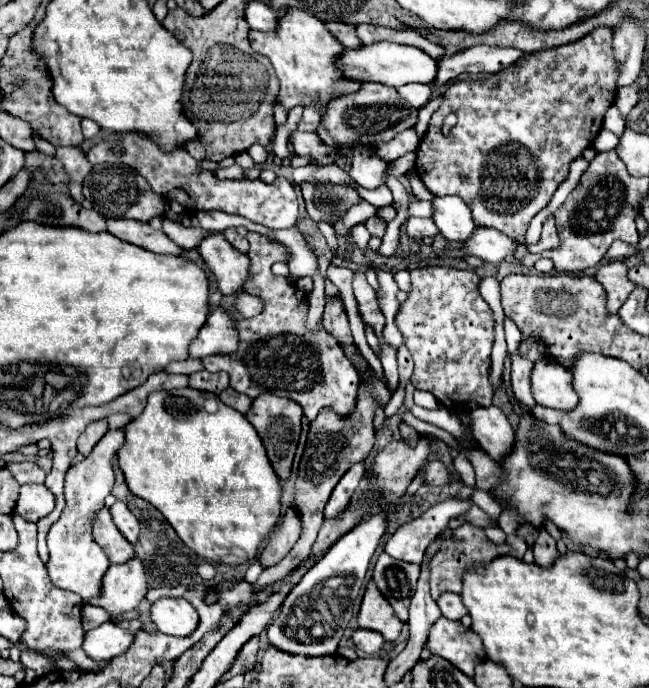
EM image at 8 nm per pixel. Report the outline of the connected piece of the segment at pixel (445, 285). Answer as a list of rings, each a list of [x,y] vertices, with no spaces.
[[[426,266],[426,268],[414,268],[412,270],[412,290],[408,300],[400,306],[400,312],[396,316],[396,324],[404,336],[404,344],[410,348],[410,354],[414,358],[414,374],[412,374],[412,384],[418,390],[426,390],[432,392],[436,396],[436,400],[440,402],[440,406],[444,406],[446,410],[450,410],[456,416],[462,414],[470,414],[472,410],[476,410],[478,406],[488,406],[492,400],[492,392],[496,390],[496,386],[490,384],[490,350],[492,350],[492,342],[494,342],[494,320],[492,320],[492,310],[486,304],[486,300],[480,296],[478,292],[478,284],[480,284],[480,276],[474,270],[456,270],[456,268],[448,268],[448,266]]]

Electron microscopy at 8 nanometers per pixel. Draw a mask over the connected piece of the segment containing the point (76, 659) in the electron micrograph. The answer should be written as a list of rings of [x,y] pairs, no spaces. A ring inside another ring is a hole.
[[[81,648],[70,652],[70,654],[68,654],[68,658],[70,658],[70,660],[72,660],[79,669],[84,671],[103,670],[109,664],[109,661],[96,662],[92,660]]]

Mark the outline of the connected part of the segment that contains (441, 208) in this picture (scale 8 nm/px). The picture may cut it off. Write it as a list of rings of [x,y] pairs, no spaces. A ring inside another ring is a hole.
[[[436,196],[432,200],[434,222],[448,242],[464,242],[478,228],[468,206],[458,196]]]

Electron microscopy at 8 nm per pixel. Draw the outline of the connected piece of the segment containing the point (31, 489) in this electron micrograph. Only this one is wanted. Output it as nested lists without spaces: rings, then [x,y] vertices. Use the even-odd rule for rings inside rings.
[[[24,484],[14,508],[26,520],[40,520],[54,510],[54,494],[44,484]]]

